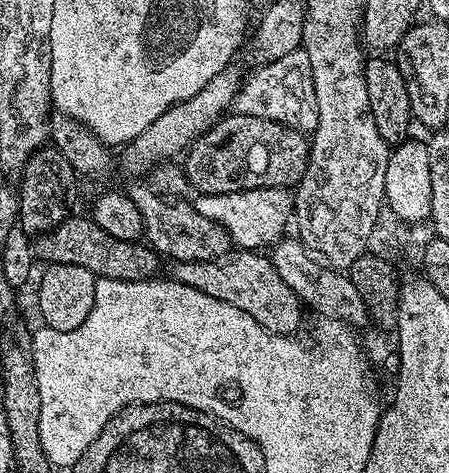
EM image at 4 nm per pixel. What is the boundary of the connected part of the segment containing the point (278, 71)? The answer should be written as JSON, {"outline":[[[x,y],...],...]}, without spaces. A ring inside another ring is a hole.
{"outline":[[[299,48],[263,63],[259,70],[252,71],[247,78],[245,75],[236,95],[237,113],[270,118],[303,132],[313,132],[318,126],[318,101],[312,80],[312,60],[308,60],[305,50]]]}

